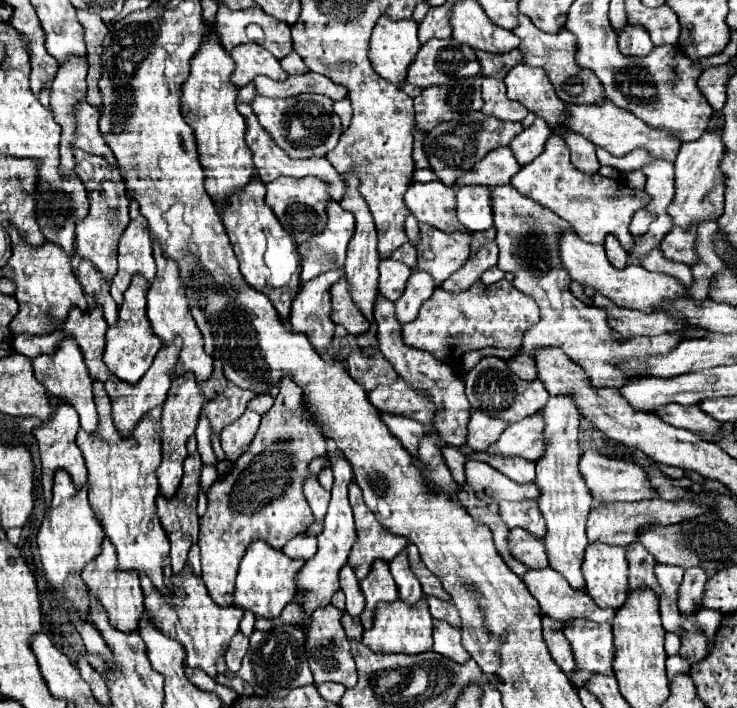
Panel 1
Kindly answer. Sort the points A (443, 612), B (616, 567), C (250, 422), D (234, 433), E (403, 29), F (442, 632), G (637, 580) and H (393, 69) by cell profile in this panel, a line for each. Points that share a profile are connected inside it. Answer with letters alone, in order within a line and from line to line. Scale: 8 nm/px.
A
B
C D
E H
F
G

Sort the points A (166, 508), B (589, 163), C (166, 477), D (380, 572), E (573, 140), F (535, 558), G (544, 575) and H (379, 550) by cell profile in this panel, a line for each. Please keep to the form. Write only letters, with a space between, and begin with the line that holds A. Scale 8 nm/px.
A
B E
C
D
F
G
H

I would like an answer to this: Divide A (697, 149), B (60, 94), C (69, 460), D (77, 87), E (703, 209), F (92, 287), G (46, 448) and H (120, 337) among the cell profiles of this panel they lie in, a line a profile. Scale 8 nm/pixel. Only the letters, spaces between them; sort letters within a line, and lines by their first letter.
A E
B D
C G
F
H

